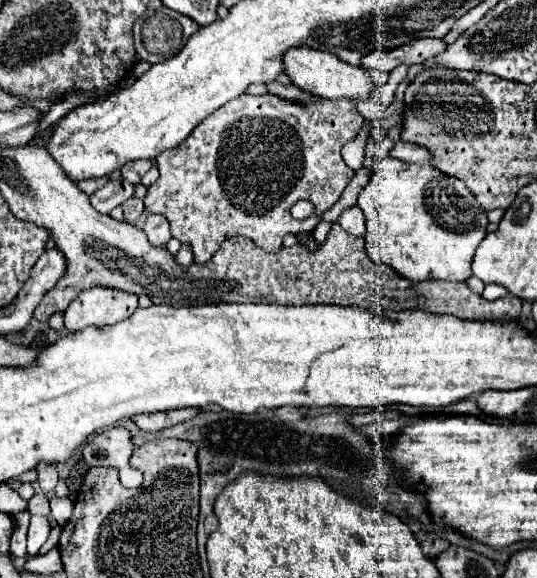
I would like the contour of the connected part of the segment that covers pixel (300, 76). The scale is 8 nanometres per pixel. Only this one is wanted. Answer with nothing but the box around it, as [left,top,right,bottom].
[282,47,376,101]

